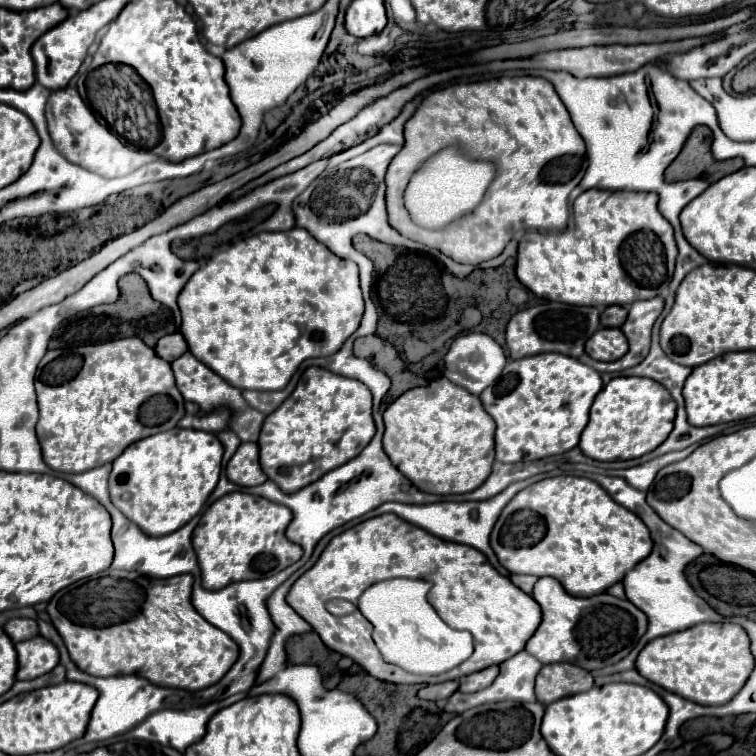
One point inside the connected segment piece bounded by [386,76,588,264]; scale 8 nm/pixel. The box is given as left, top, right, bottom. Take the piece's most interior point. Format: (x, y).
(519, 122)

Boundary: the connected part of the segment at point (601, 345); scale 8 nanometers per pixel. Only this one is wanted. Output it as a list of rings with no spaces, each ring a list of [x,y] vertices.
[[[600,328],[586,342],[586,354],[600,362],[612,362],[628,352],[628,340],[620,328]]]

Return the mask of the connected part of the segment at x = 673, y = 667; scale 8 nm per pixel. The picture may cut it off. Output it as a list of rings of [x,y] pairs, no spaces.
[[[732,622],[696,624],[648,642],[636,660],[636,668],[650,682],[696,704],[730,702],[748,680],[754,658],[750,654],[750,638],[742,626]]]

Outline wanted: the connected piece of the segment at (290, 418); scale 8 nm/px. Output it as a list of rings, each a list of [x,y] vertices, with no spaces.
[[[310,366],[298,380],[294,392],[266,416],[258,438],[260,464],[280,490],[298,492],[358,456],[374,432],[370,390],[354,378]]]

